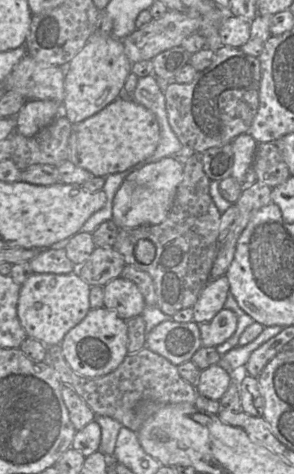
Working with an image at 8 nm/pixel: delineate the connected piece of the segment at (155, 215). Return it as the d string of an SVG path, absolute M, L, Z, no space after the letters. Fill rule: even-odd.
M165 157L130 173L113 200L112 220L118 228L158 225L168 216L178 185L183 180L184 165L173 157Z

